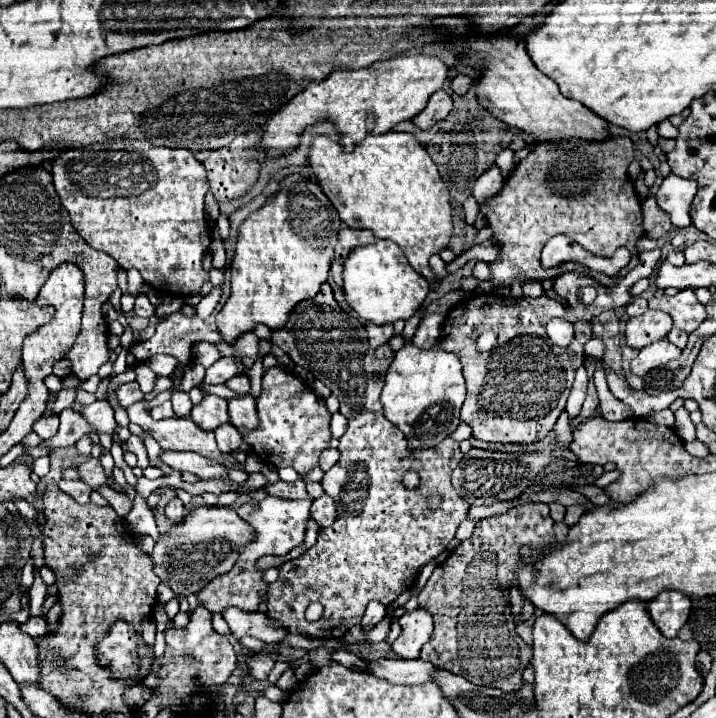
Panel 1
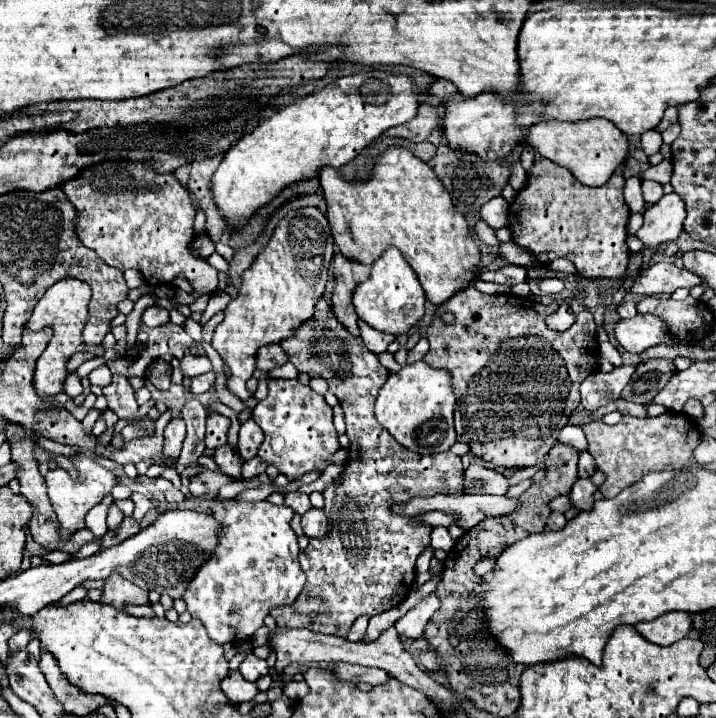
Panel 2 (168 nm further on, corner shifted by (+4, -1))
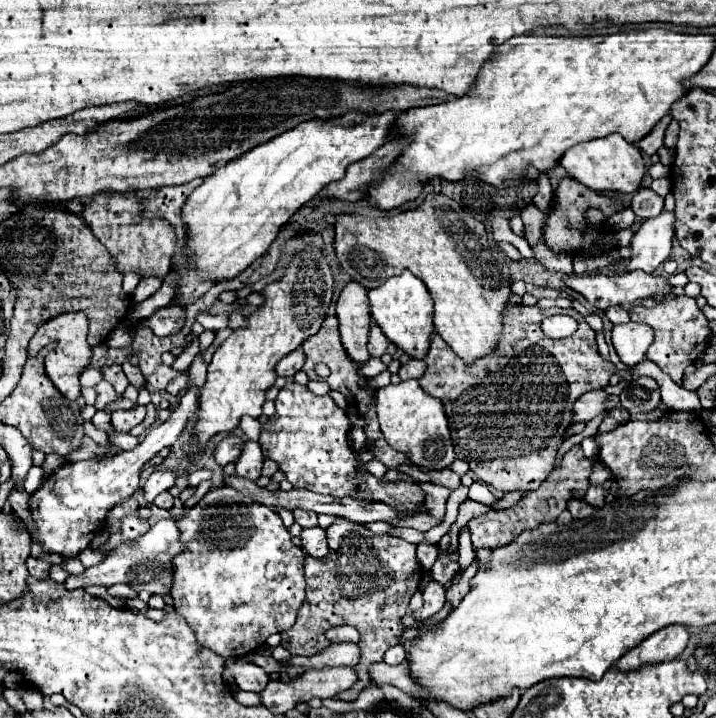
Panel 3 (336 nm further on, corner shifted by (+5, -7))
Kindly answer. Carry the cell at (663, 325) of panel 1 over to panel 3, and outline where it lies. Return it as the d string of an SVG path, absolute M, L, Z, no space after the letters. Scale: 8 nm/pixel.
M623 323L613 327L613 347L627 367L635 367L645 359L647 347L653 343L653 329L645 323Z

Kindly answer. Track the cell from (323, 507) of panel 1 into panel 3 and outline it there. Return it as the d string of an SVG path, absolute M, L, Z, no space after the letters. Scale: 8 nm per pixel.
M321 527L303 529L299 537L301 537L301 547L305 549L307 555L311 555L311 557L315 557L315 559L323 559L323 557L329 553L325 529L321 529Z

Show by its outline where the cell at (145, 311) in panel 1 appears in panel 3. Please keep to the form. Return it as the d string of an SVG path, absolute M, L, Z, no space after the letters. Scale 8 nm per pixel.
M169 305L169 307L157 309L149 317L149 327L159 337L179 333L183 329L183 325L185 325L185 309L181 305Z

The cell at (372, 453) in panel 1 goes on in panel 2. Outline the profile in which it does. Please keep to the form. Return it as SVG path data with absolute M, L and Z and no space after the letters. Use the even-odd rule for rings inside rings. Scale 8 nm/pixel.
M318 299L314 317L296 327L292 337L282 339L280 347L288 355L288 361L294 363L294 367L300 373L308 373L310 377L322 377L328 381L330 391L338 397L344 415L346 415L346 435L350 439L350 455L346 461L344 473L332 481L326 491L326 515L328 515L328 533L322 539L310 539L308 547L300 553L300 567L306 573L306 585L300 591L298 599L292 605L276 607L270 611L270 615L276 619L280 627L310 627L318 633L334 633L334 619L350 619L358 615L378 615L382 611L388 611L392 607L398 607L408 593L414 587L414 565L420 553L424 553L430 545L430 533L432 527L418 523L416 517L410 517L406 521L406 515L398 515L392 511L392 505L402 505L404 501L410 501L414 497L432 497L436 493L448 493L448 495L462 495L462 461L452 451L434 453L434 455L420 455L414 451L404 449L400 443L394 441L394 437L376 421L374 417L374 399L380 389L380 383L384 383L390 375L390 371L378 361L378 357L372 351L366 351L366 345L360 337L354 337L334 315L332 307L326 303L326 299ZM308 613L318 613L318 619L312 623L308 621Z

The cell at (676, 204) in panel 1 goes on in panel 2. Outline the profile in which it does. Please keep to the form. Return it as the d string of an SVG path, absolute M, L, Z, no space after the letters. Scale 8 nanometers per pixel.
M666 193L658 203L644 211L644 225L638 229L638 239L644 247L656 247L676 239L684 229L684 201L676 193Z

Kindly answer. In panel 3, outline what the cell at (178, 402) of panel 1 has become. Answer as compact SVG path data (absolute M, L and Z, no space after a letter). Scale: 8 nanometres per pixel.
M155 471L147 483L143 485L143 493L145 493L145 501L147 505L153 505L155 497L161 493L161 491L167 491L171 489L175 483L175 475L171 471Z

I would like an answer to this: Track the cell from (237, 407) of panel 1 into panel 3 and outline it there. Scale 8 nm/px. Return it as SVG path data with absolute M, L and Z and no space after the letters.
M245 441L241 459L237 461L237 475L249 481L257 481L263 469L263 453L255 441Z

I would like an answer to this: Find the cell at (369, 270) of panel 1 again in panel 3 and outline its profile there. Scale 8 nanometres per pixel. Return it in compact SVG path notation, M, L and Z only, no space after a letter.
M405 271L401 277L391 277L385 285L369 291L371 301L371 317L377 325L381 325L383 333L403 349L411 359L423 359L429 351L433 325L433 299L425 289L425 283L415 277L411 271Z

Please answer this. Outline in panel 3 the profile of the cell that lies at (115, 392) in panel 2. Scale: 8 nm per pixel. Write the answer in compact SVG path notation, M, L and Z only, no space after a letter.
M105 365L105 367L101 369L101 373L103 373L103 379L109 381L109 383L115 387L117 395L123 395L123 393L125 393L129 381L127 381L121 365Z

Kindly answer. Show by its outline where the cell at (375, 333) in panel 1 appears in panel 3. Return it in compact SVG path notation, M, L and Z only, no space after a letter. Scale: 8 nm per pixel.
M377 323L371 325L371 337L369 337L369 353L371 357L381 357L385 353L393 355L397 351L397 347L383 335L381 327Z

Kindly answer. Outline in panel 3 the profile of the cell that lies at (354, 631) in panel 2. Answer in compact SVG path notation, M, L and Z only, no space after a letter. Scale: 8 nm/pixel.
M331 627L325 637L331 643L357 643L359 641L359 631L355 627Z

